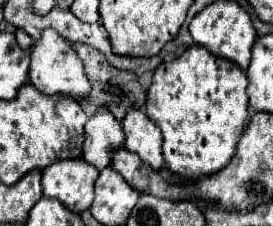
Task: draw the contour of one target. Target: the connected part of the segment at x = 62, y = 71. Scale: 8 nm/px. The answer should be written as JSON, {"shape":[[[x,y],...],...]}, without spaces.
{"shape":[[[45,28],[41,32],[41,38],[33,42],[31,52],[31,68],[29,68],[29,82],[43,94],[65,94],[65,96],[75,96],[75,98],[83,98],[91,88],[83,64],[77,56],[77,52],[73,50],[73,46],[61,38],[55,30]]]}

